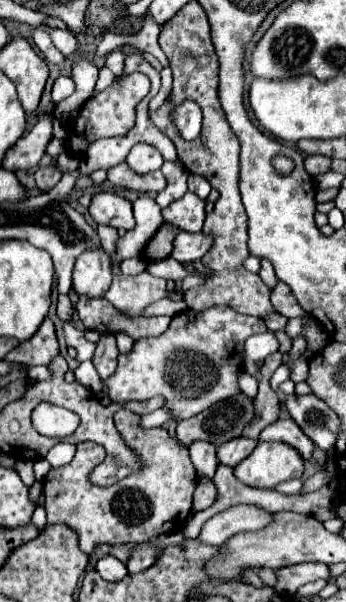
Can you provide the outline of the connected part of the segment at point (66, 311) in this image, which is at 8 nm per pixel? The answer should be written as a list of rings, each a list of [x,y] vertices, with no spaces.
[[[59,294],[59,300],[57,300],[57,316],[59,316],[63,322],[67,322],[67,320],[71,320],[71,314],[73,314],[73,304],[71,304],[69,296]]]

